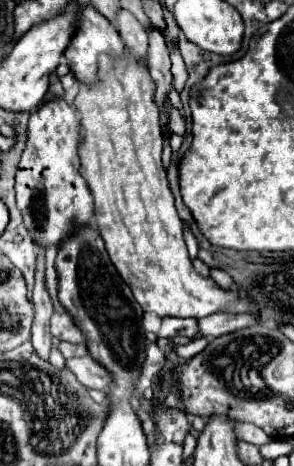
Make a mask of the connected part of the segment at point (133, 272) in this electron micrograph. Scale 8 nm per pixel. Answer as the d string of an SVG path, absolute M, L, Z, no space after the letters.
M128 53L122 59L112 59L108 55L100 57L98 69L100 81L92 87L80 85L80 93L74 99L74 107L82 113L84 141L80 145L82 175L90 187L96 205L96 225L100 237L106 243L106 251L116 271L132 289L140 307L158 317L196 317L218 313L224 305L238 301L238 293L232 289L222 289L210 277L202 277L190 263L186 243L182 237L182 219L176 213L174 197L162 167L162 131L158 121L158 107L152 99L154 83L148 75L148 67L132 59Z

